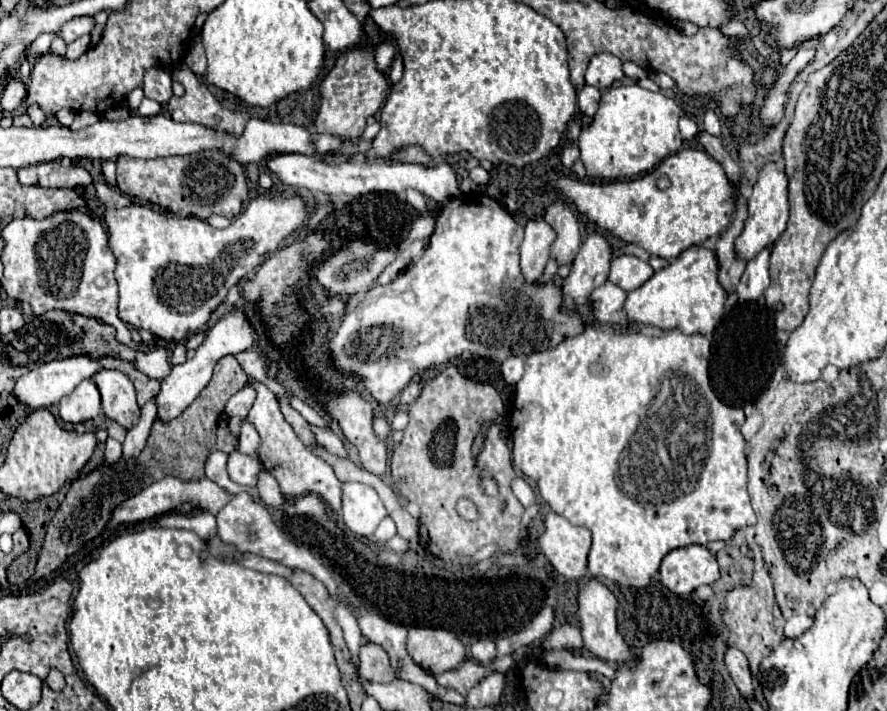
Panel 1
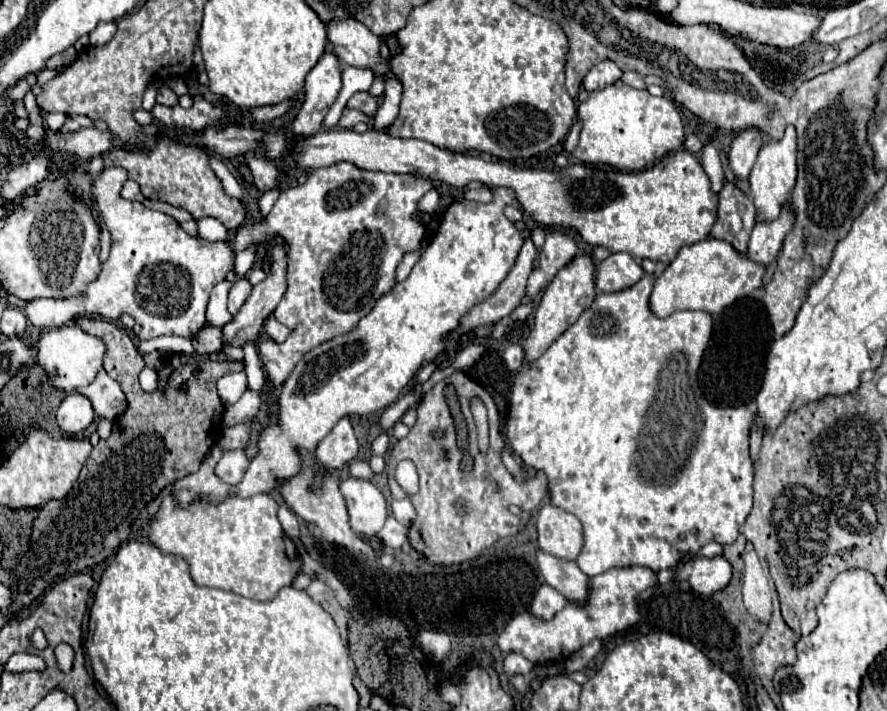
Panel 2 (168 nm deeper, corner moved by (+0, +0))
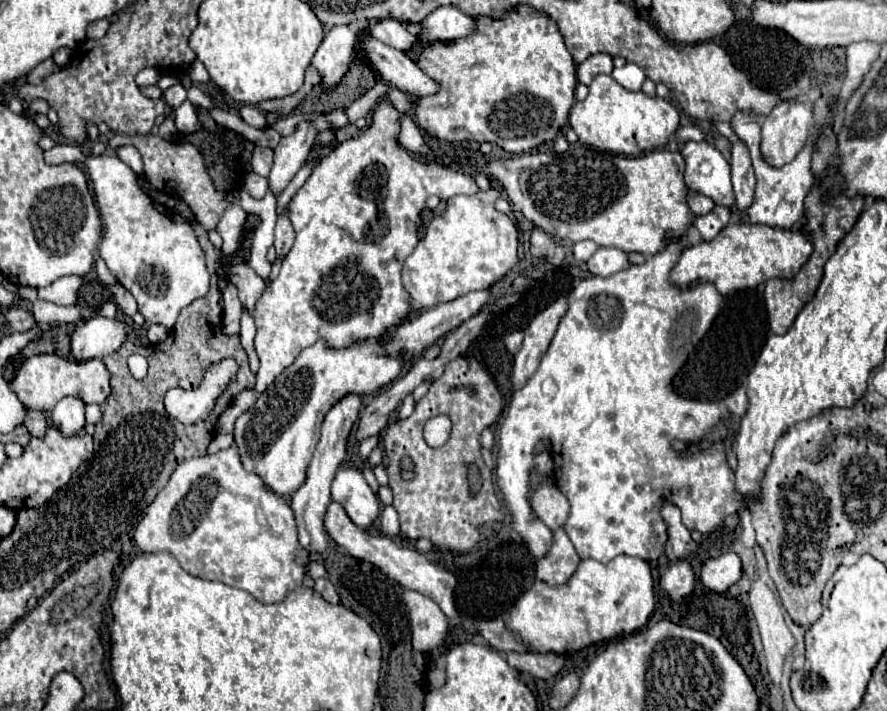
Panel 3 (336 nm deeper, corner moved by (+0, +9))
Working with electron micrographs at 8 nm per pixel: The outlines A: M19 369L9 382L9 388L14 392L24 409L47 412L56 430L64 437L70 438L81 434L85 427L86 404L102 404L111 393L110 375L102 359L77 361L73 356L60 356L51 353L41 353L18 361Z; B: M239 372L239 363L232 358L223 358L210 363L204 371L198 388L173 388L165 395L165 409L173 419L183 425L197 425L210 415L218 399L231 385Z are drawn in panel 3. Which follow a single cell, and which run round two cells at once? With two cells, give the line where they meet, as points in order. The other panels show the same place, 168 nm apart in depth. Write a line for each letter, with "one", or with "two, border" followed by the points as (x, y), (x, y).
A: two, border (85, 404), (75, 396), (64, 396), (49, 413)
B: one

